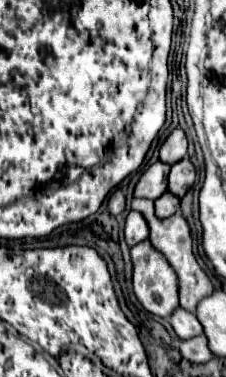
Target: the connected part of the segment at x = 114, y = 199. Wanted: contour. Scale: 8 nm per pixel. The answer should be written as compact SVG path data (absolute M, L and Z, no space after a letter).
M115 190L109 196L109 212L113 216L119 216L123 210L125 210L125 192L123 190Z

